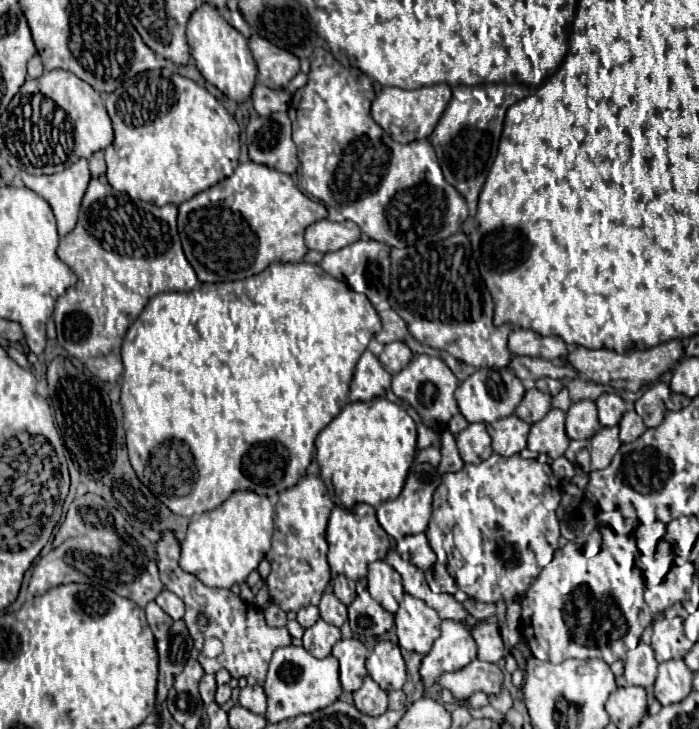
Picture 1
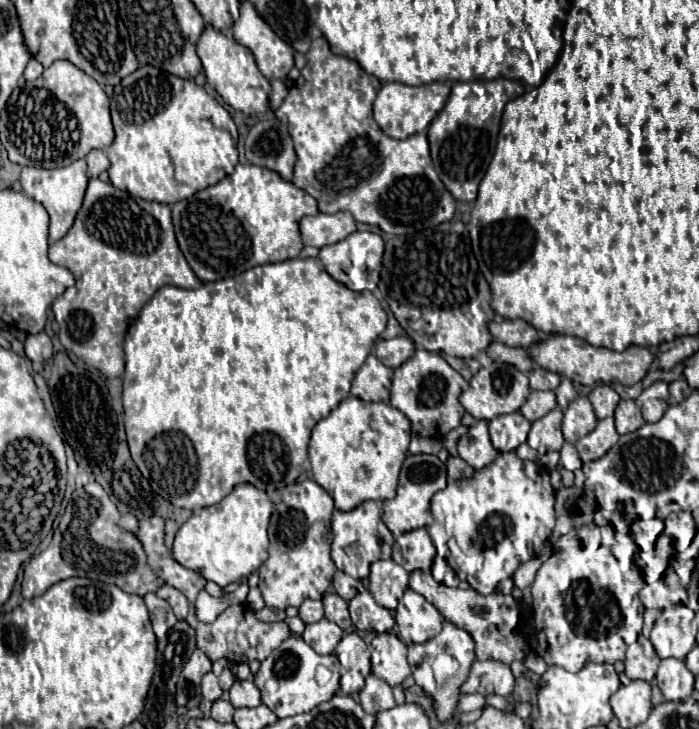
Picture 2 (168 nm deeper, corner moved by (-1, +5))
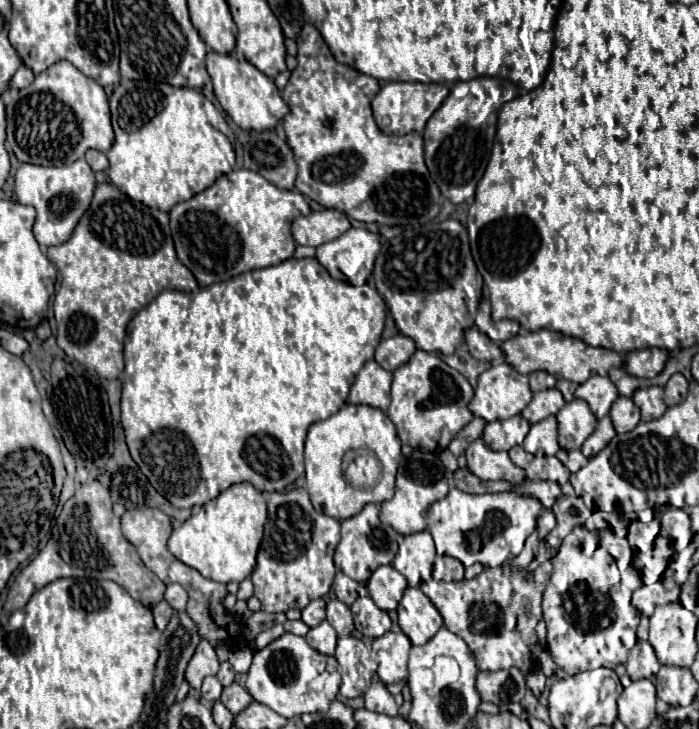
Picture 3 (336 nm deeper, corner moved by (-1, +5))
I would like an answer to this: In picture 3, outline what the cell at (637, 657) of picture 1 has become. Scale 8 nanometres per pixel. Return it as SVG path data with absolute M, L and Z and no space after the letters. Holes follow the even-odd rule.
M638 641L628 653L626 673L630 675L630 679L654 679L658 669L660 663L654 655L652 645L648 641Z

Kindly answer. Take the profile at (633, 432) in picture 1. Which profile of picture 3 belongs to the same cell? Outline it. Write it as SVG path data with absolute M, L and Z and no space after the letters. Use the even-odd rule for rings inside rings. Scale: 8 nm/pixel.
M618 397L610 409L610 419L618 433L628 433L640 423L640 411L630 397Z

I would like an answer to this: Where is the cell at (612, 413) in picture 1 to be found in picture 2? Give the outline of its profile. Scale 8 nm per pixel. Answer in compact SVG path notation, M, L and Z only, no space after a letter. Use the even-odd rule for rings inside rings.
M598 385L588 393L588 399L590 399L592 407L594 407L596 417L604 419L604 417L614 415L614 409L616 409L616 405L620 401L620 395L610 385Z

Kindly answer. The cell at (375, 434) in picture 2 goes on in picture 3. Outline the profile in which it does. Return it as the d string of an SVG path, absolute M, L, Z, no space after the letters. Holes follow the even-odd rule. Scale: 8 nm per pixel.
M346 403L338 413L324 421L316 421L308 429L306 437L306 451L304 451L304 463L306 463L306 483L308 483L308 493L312 497L312 503L316 509L322 509L324 513L332 515L334 519L342 521L358 511L362 511L364 505L368 503L384 503L392 499L394 495L394 479L396 479L396 469L400 463L400 447L402 441L398 437L396 425L390 421L390 417L370 405L354 405ZM350 449L370 449L376 453L376 457L382 463L382 479L378 485L372 489L358 489L346 483L342 477L342 457Z

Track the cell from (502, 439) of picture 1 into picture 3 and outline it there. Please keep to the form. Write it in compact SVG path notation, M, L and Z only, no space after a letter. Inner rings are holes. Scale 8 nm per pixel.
M516 415L516 417L504 419L504 421L486 423L484 441L494 451L508 451L514 445L522 445L528 431L530 431L530 423L522 415Z

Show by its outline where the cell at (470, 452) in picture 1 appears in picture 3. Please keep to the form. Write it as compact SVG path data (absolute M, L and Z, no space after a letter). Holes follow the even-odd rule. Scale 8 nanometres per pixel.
M478 437L476 441L472 441L466 449L466 459L468 459L468 469L480 477L480 479L490 479L490 481L496 481L496 479L506 479L506 481L522 481L526 475L522 469L518 469L508 453L498 453L498 451L492 451L482 437Z

